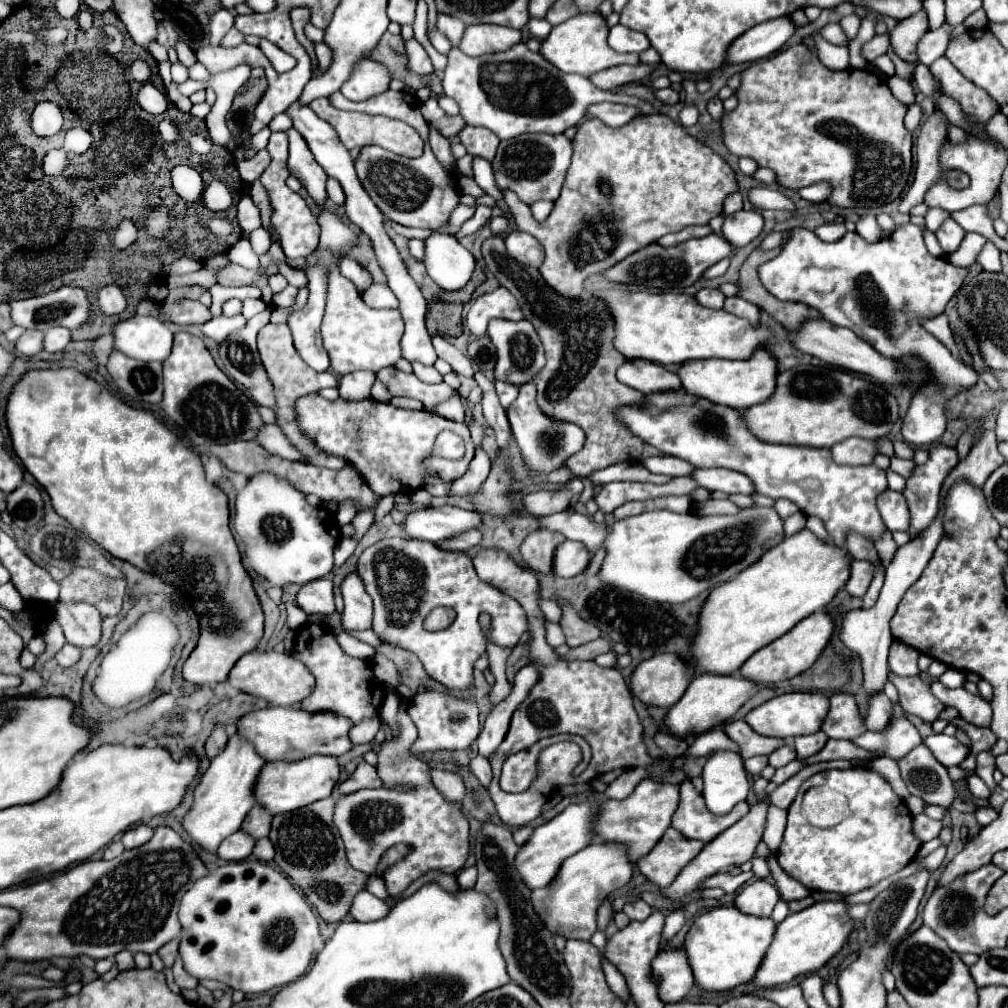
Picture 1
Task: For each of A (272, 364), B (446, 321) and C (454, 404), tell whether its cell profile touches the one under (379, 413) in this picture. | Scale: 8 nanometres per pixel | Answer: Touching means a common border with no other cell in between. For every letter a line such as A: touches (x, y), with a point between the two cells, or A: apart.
A: touches (309, 437)
B: apart
C: touches (447, 417)

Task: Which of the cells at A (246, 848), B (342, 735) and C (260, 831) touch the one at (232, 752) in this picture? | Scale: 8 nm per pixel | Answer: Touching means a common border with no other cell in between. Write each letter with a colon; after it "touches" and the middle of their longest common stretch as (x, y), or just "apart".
A: touches (226, 838)
B: touches (251, 744)
C: touches (246, 815)

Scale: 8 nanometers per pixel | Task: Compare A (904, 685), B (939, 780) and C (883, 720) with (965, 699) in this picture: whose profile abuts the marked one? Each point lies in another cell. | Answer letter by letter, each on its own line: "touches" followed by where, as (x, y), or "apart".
A: touches (936, 696)
B: apart
C: apart

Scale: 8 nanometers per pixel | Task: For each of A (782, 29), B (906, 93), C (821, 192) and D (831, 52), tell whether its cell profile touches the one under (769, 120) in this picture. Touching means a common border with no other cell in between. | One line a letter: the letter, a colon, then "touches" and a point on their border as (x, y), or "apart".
A: touches (768, 56)
B: touches (892, 93)
C: touches (816, 183)
D: touches (826, 66)

